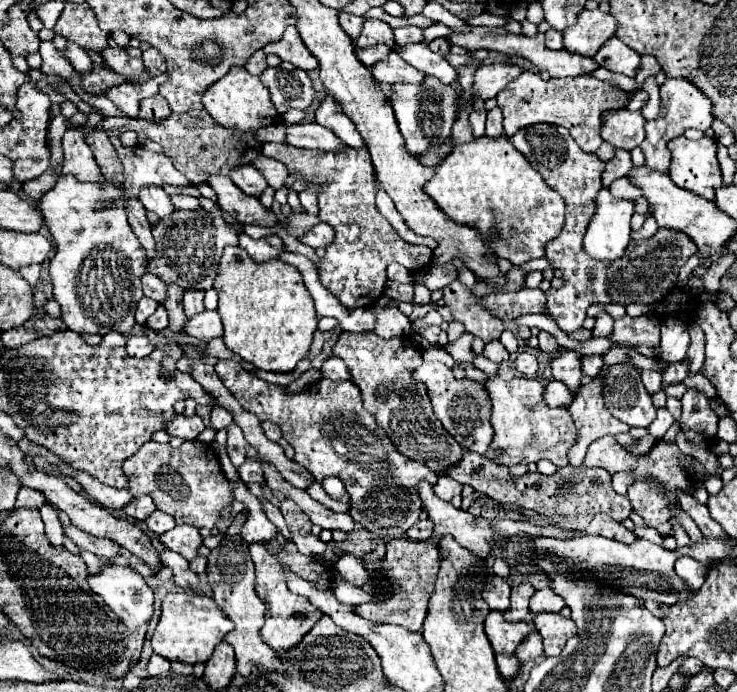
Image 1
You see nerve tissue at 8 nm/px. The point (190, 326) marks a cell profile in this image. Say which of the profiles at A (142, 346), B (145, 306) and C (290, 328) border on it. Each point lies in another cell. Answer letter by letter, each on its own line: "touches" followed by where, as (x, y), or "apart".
A: apart
B: apart
C: touches (221, 322)

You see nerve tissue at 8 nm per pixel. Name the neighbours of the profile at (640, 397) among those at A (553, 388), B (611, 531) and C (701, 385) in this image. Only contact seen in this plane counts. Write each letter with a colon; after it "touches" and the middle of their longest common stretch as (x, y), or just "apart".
A: apart
B: apart
C: apart

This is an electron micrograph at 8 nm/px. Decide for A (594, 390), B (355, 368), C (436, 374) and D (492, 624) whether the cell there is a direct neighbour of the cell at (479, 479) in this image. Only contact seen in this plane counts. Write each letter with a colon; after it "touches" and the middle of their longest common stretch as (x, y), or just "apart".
A: touches (575, 465)
B: touches (457, 463)
C: touches (475, 452)
D: apart

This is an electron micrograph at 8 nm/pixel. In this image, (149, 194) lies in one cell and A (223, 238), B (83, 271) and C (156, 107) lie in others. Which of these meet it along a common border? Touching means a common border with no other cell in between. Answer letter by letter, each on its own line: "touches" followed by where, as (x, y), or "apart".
A: touches (169, 215)
B: touches (148, 186)
C: apart

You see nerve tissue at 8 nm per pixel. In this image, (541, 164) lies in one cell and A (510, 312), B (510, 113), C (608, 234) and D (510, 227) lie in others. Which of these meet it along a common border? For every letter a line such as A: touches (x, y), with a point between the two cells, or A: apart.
A: touches (544, 302)
B: touches (560, 125)
C: touches (585, 233)
D: touches (548, 185)

